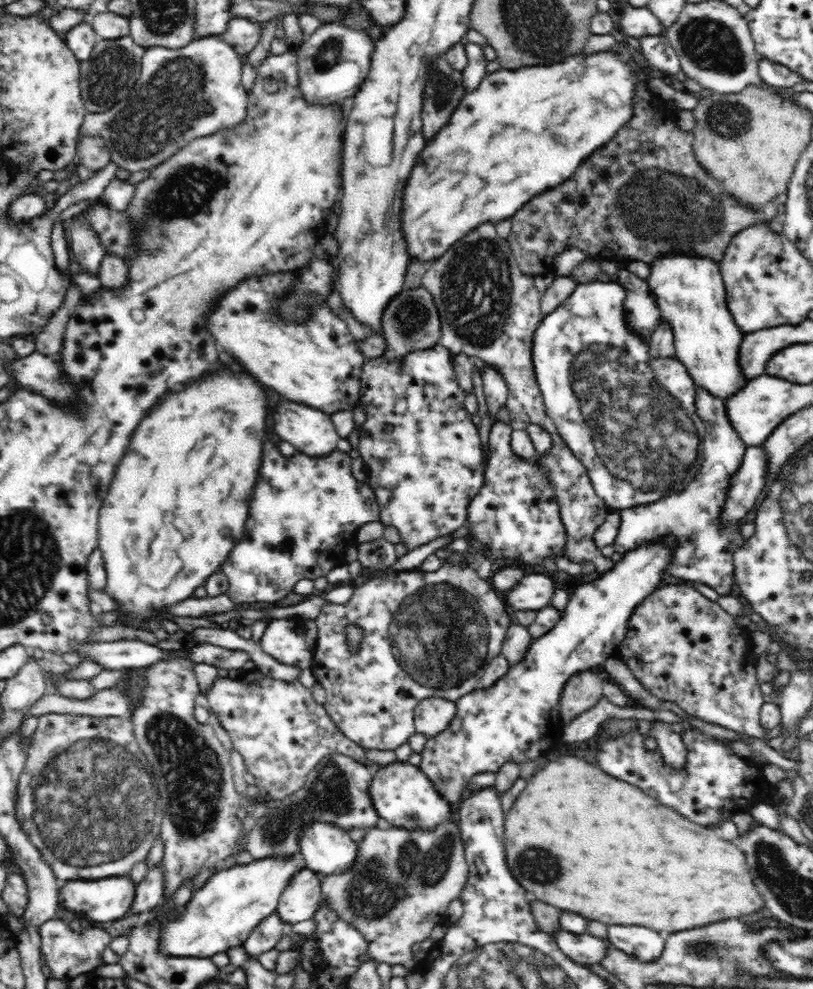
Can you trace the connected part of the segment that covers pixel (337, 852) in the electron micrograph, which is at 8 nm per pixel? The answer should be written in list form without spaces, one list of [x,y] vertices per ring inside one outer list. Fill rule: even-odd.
[[[318,819],[306,824],[298,832],[297,844],[300,845],[300,853],[306,860],[306,867],[319,875],[346,873],[357,860],[357,844],[348,832],[331,823],[320,822]]]

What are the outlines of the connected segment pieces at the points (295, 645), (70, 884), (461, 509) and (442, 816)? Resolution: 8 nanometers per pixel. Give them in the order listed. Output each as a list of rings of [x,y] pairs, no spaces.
[[[292,619],[272,620],[267,624],[260,639],[260,646],[266,654],[300,670],[311,666],[313,653],[306,646],[304,629]]]
[[[128,876],[108,877],[98,880],[70,880],[63,884],[64,888],[58,890],[58,896],[63,909],[68,909],[74,914],[89,918],[96,922],[112,922],[124,918],[132,908],[136,896],[137,884]]]
[[[438,344],[437,346],[429,347],[427,350],[414,350],[412,353],[402,357],[402,360],[393,361],[380,357],[367,360],[361,372],[361,397],[358,398],[357,406],[360,406],[360,409],[366,413],[366,420],[358,428],[360,445],[358,450],[366,465],[368,472],[367,481],[369,481],[372,492],[379,503],[379,521],[384,526],[393,526],[398,529],[401,541],[408,551],[414,550],[414,548],[418,548],[422,544],[428,544],[428,542],[432,542],[432,540],[436,540],[440,536],[452,534],[460,526],[464,526],[466,514],[468,514],[468,506],[470,506],[472,498],[478,494],[481,486],[484,484],[485,464],[480,434],[476,425],[472,423],[471,415],[464,408],[466,405],[464,396],[467,393],[459,386],[452,358],[454,358],[454,354]]]
[[[396,761],[380,766],[372,776],[368,792],[373,800],[373,809],[386,826],[432,831],[437,824],[446,823],[452,815],[451,806],[436,792],[432,781],[428,780],[419,767],[408,762]]]

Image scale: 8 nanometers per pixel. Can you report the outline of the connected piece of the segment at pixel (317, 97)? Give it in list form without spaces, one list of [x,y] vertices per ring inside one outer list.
[[[339,21],[322,23],[317,30],[297,47],[299,87],[310,104],[350,102],[368,76],[374,40],[363,30],[348,28]]]

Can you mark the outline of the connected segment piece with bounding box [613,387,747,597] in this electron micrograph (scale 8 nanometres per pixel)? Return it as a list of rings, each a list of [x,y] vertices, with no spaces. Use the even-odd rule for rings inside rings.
[[[697,387],[696,412],[702,419],[706,428],[704,428],[704,436],[701,437],[701,442],[704,444],[704,462],[702,468],[688,484],[686,490],[674,494],[674,496],[666,496],[658,502],[652,502],[644,506],[634,506],[632,508],[620,510],[620,530],[617,531],[616,540],[613,542],[613,547],[616,552],[624,555],[628,550],[636,550],[640,546],[646,544],[654,544],[666,536],[673,536],[675,545],[671,550],[671,561],[665,572],[681,578],[682,580],[691,580],[701,582],[706,586],[712,587],[720,597],[734,595],[737,593],[734,578],[733,578],[733,556],[740,548],[744,548],[745,540],[742,539],[740,526],[728,525],[724,527],[720,523],[720,516],[724,510],[724,500],[726,500],[726,490],[730,488],[730,480],[736,470],[740,469],[743,462],[743,457],[746,451],[746,445],[740,440],[740,435],[732,428],[732,423],[728,420],[728,415],[725,412],[724,401],[714,395],[708,393],[704,389]]]

